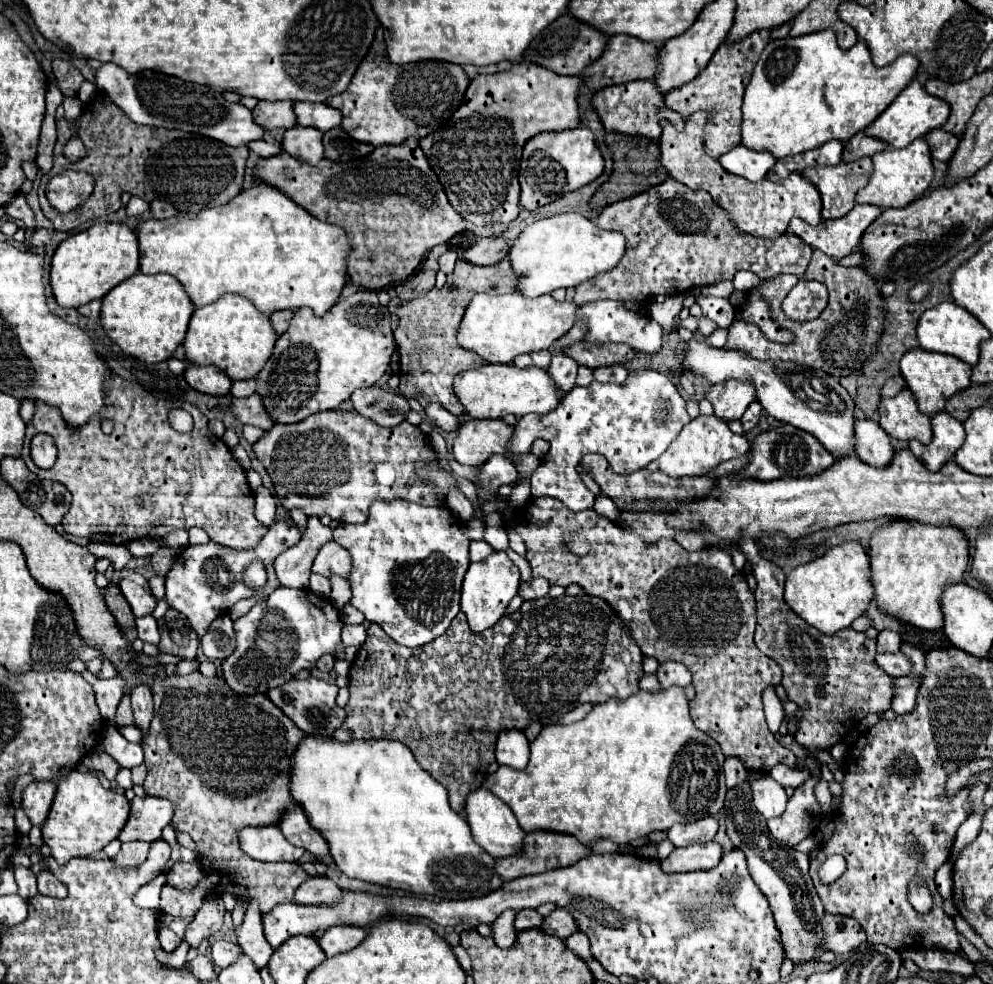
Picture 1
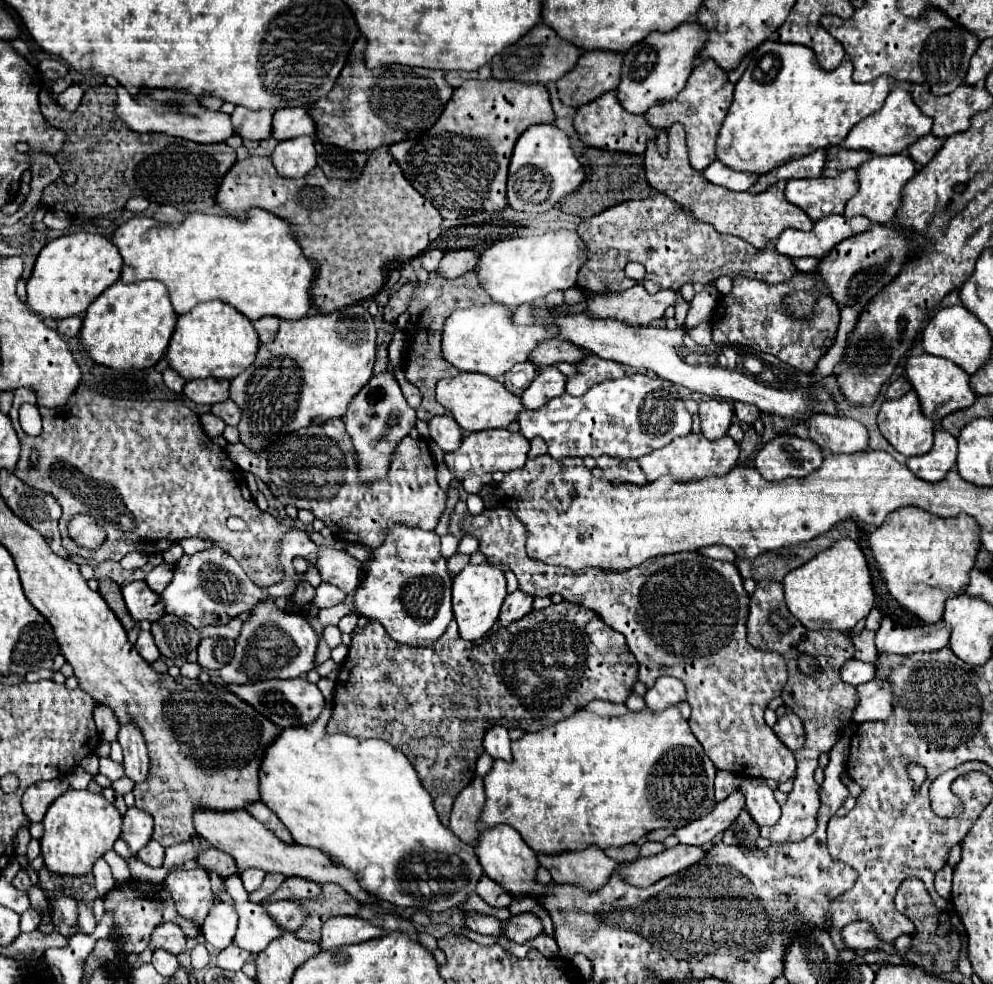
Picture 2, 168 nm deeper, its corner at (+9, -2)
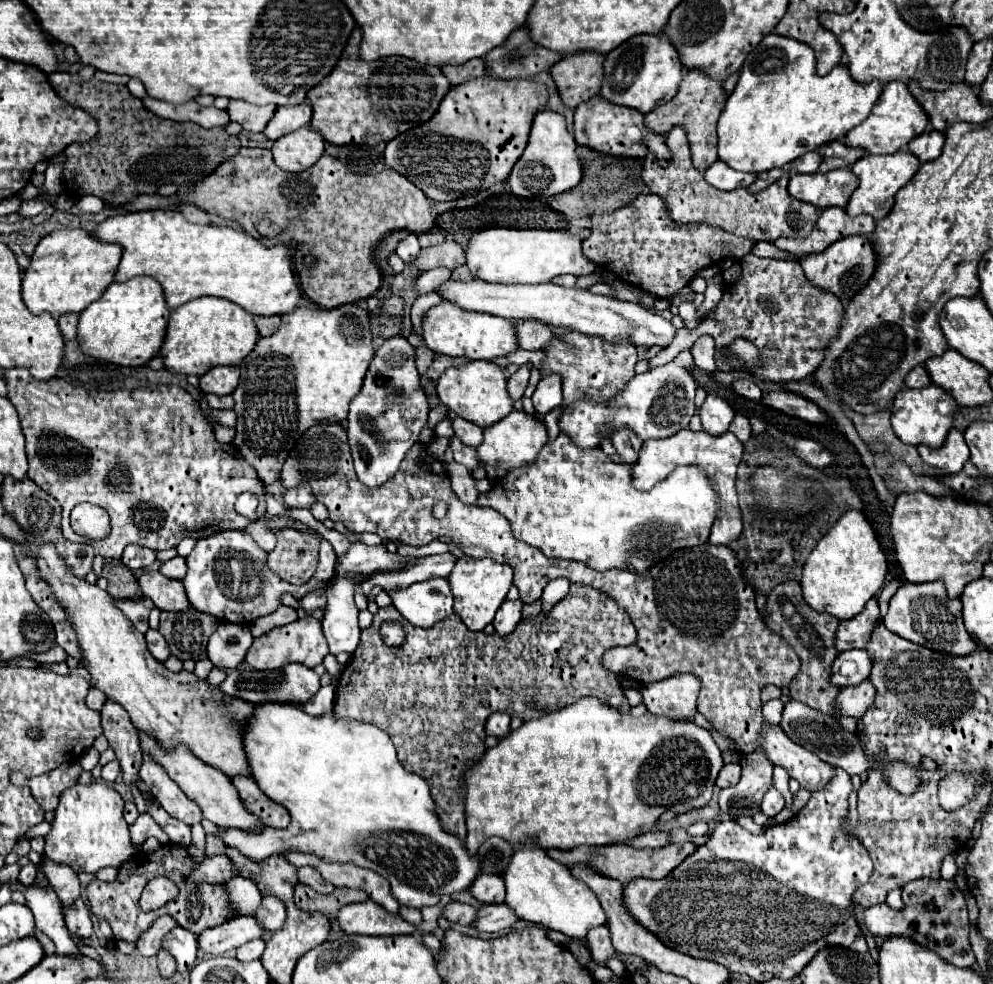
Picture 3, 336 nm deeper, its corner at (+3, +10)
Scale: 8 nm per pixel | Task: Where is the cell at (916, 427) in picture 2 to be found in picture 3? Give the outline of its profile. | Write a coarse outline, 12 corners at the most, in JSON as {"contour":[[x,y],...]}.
{"contour":[[936,384],[904,388],[892,428],[904,444],[940,448],[956,400]]}

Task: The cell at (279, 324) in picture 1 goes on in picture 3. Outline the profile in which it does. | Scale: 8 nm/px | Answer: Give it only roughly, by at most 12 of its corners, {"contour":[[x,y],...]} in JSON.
{"contour":[[254,316],[258,334],[278,330],[280,316]]}

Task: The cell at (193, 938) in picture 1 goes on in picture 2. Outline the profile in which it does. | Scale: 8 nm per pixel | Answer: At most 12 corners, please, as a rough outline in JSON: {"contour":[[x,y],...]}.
{"contour":[[172,922],[154,930],[150,946],[186,952],[186,936]]}

